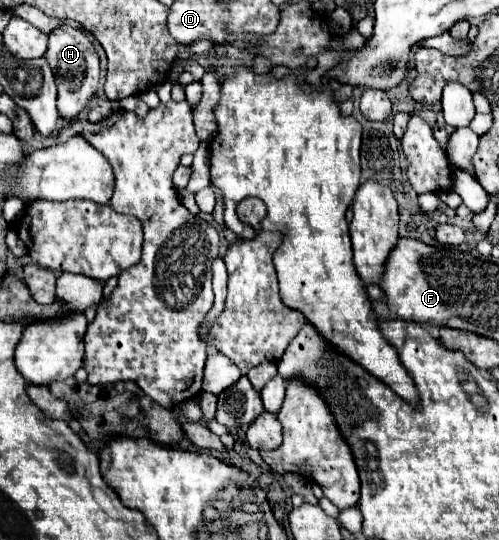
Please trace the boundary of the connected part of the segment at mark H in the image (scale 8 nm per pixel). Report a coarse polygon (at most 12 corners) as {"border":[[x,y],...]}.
{"border":[[82,28],[52,30],[44,58],[58,112],[72,122],[96,98],[98,54]]}

